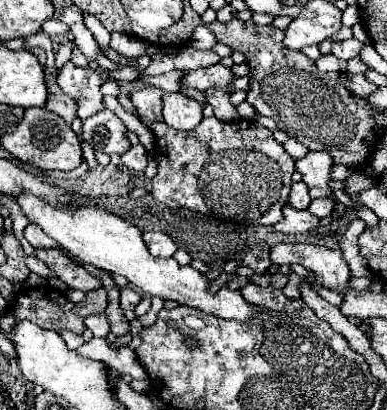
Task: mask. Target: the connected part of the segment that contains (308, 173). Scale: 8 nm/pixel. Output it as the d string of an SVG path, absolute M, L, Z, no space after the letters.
M309 151L303 159L295 161L295 169L303 175L303 181L309 187L309 195L313 199L317 197L331 197L329 189L329 167L333 165L333 159L325 151Z

